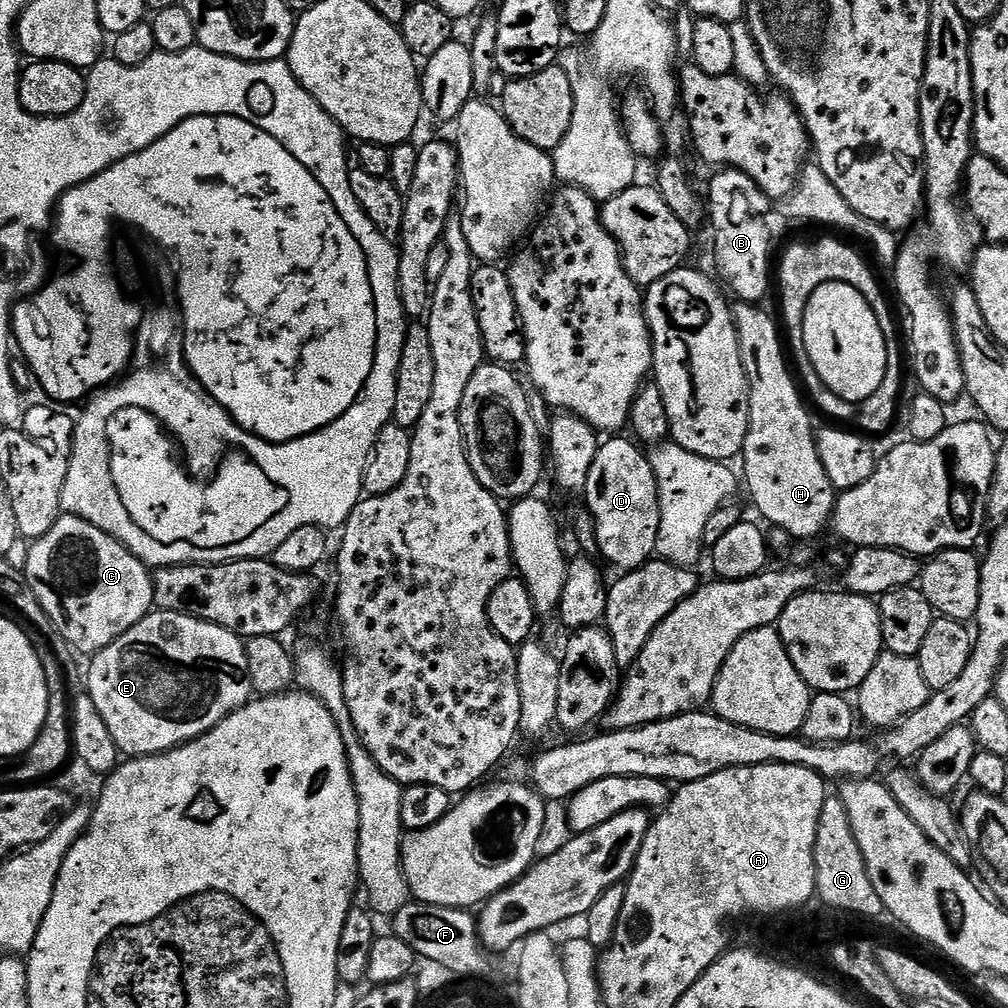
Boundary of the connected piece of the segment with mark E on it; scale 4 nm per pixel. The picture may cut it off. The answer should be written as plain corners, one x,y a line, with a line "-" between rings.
153,610
147,616
143,616
133,628
126,630
126,634
122,634
117,640
110,642
110,646
106,646
101,652
91,657
92,665
88,668
86,694
92,699
94,706
98,706
98,714
102,714
106,726
110,726
110,734
114,738
116,747
125,757
157,756
160,752
169,752
171,748
179,748
180,745
206,734
211,728
218,726
218,722
222,722
232,712
238,711
253,699
254,693
252,684
248,680
248,663
244,646
245,641
241,637
235,636
230,630
217,624
199,620
196,616

